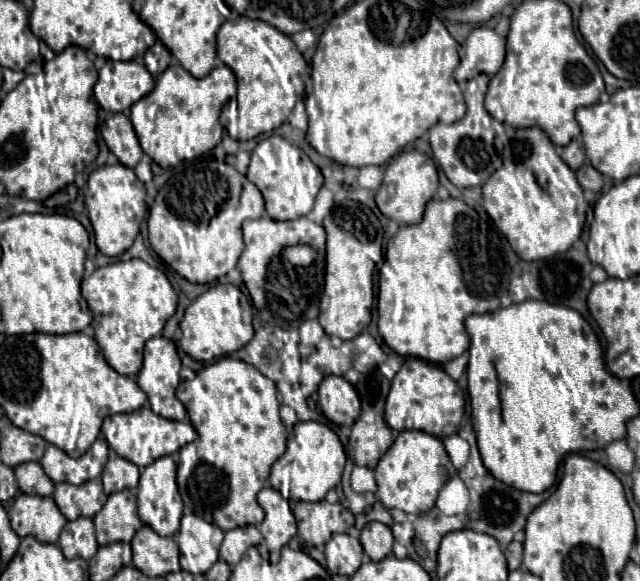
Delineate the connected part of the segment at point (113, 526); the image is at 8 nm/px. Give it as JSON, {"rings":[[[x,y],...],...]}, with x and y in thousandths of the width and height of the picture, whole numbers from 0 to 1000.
{"rings":[[[200,842],[175,849],[158,880],[145,890],[153,935],[203,935],[209,917],[222,907],[213,876],[213,855]]]}

